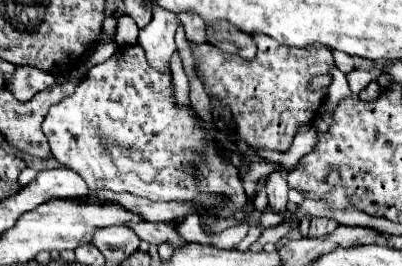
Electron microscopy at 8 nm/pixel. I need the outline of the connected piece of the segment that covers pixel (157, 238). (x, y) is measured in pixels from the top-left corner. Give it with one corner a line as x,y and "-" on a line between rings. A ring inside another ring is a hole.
142,221
142,223
134,223
130,225
134,229
134,233
146,241
146,243
154,243
154,245
162,245
162,243
168,243
172,245
174,249
178,247
184,247
188,241
184,241
172,223
150,223
150,221

